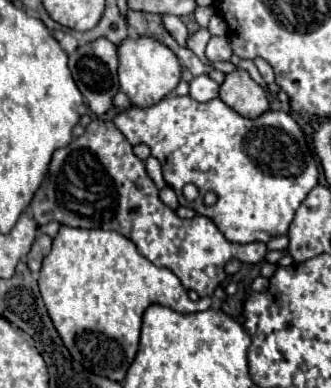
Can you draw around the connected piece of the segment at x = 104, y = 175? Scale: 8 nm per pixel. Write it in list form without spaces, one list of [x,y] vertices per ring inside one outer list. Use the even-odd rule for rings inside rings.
[[[93,119],[81,137],[75,137],[67,147],[61,147],[53,153],[49,173],[43,179],[41,187],[35,191],[29,209],[39,225],[59,221],[67,227],[111,229],[129,237],[137,245],[141,255],[145,255],[153,265],[171,269],[179,277],[181,285],[185,289],[197,291],[199,297],[211,297],[213,291],[221,285],[221,281],[225,279],[223,265],[227,261],[239,259],[245,263],[259,263],[265,259],[267,253],[267,245],[259,243],[231,245],[231,241],[227,241],[223,233],[219,233],[219,229],[215,229],[215,225],[207,221],[207,217],[197,215],[195,219],[181,219],[171,207],[167,207],[159,199],[159,189],[147,175],[145,163],[133,153],[133,145],[121,135],[121,131],[111,121],[101,119]]]

